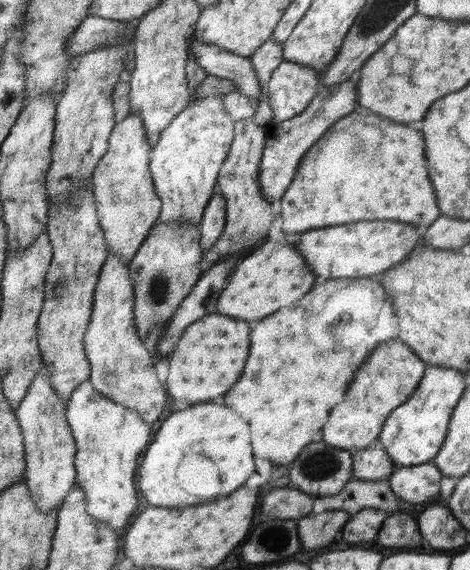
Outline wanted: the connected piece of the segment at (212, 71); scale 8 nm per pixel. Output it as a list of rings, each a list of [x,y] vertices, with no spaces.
[[[197,34],[192,40],[190,52],[208,75],[228,78],[243,94],[261,98],[261,83],[251,57],[245,58],[220,46],[207,44]]]

